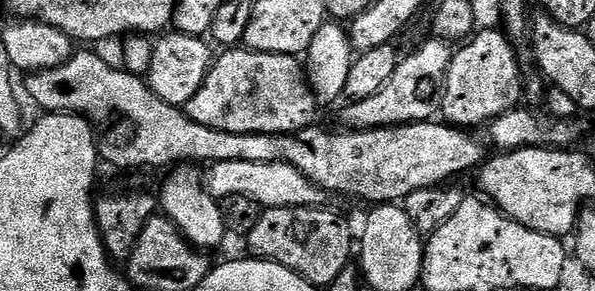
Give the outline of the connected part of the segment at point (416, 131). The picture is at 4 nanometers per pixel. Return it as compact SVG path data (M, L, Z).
M81 48L74 53L72 58L68 58L63 64L59 64L53 68L46 70L35 70L28 75L29 78L25 82L25 90L29 93L29 98L37 106L42 106L42 111L51 114L80 114L86 122L94 127L105 129L105 139L102 137L99 142L99 158L102 163L105 162L109 166L118 166L121 170L133 170L136 166L150 166L153 170L161 170L164 166L172 167L174 164L212 164L215 162L226 162L227 160L251 160L255 164L267 164L268 162L282 162L283 164L291 164L291 168L299 168L299 172L303 172L303 176L307 176L307 180L311 180L319 189L328 192L330 195L342 194L345 198L358 198L361 202L369 202L368 204L397 204L407 196L411 196L411 192L419 192L419 188L431 188L448 183L456 174L465 174L468 170L476 171L478 167L486 161L485 146L476 138L476 133L470 132L465 128L450 126L441 120L432 122L409 122L406 126L384 126L378 130L351 130L348 128L340 128L341 130L324 130L320 124L308 126L307 129L299 131L298 134L236 134L235 132L218 132L215 128L207 128L203 124L195 124L195 120L191 120L191 116L185 114L184 109L167 104L167 100L163 100L159 96L155 96L155 92L147 85L146 79L140 74L133 74L131 71L122 68L120 65L112 66L105 58L100 58L96 54L96 49Z

